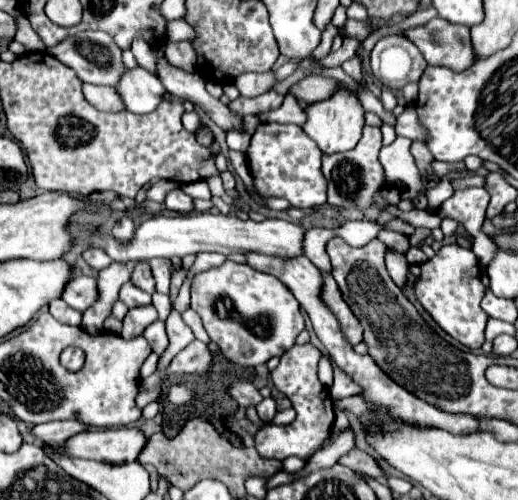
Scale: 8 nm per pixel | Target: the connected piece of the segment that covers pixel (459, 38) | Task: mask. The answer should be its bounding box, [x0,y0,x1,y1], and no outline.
[399,16,475,72]

